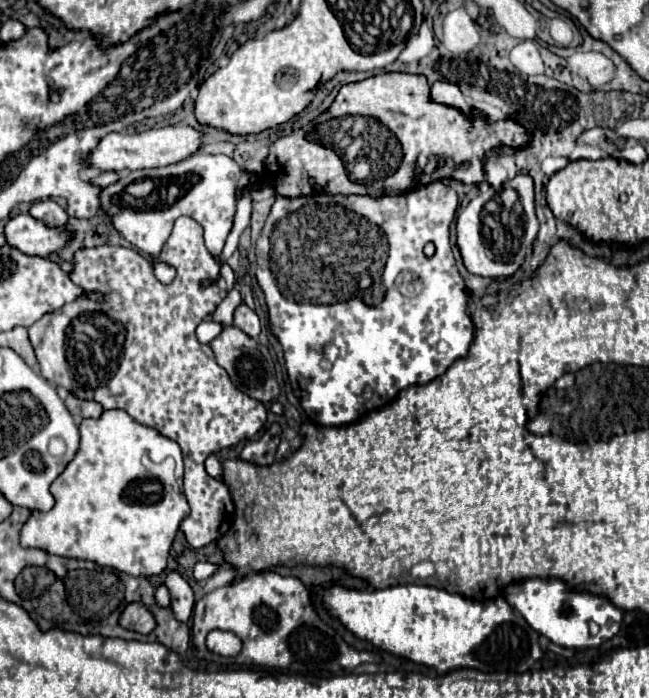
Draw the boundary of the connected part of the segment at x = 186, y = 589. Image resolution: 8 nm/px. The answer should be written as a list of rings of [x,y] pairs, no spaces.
[[[167,572],[165,586],[171,592],[171,610],[175,612],[175,618],[179,622],[187,622],[193,614],[193,604],[195,604],[191,586],[177,572]]]

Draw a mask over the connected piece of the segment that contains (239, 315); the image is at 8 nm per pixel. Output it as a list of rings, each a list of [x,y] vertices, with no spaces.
[[[241,304],[237,310],[235,310],[235,326],[239,330],[243,330],[247,336],[251,338],[257,338],[261,334],[261,324],[259,324],[259,318],[257,314],[247,308],[245,304]]]

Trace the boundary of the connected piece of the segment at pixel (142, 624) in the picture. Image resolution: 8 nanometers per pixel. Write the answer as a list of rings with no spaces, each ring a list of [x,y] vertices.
[[[129,602],[119,616],[119,626],[139,634],[151,634],[155,630],[155,618],[151,610],[141,602]]]

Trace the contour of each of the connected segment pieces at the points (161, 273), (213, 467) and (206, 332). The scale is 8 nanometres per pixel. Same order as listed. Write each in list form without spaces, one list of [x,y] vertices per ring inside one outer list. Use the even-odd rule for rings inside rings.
[[[157,262],[154,267],[155,277],[163,284],[169,284],[176,276],[175,268],[163,263]]]
[[[209,456],[207,462],[205,462],[205,468],[207,468],[207,472],[209,472],[213,478],[217,478],[217,480],[223,482],[223,470],[221,470],[221,464],[219,464],[217,456]]]
[[[205,320],[199,324],[197,328],[197,340],[203,342],[203,344],[209,344],[213,338],[217,338],[221,332],[223,332],[223,324],[221,322],[215,322],[215,320]]]

